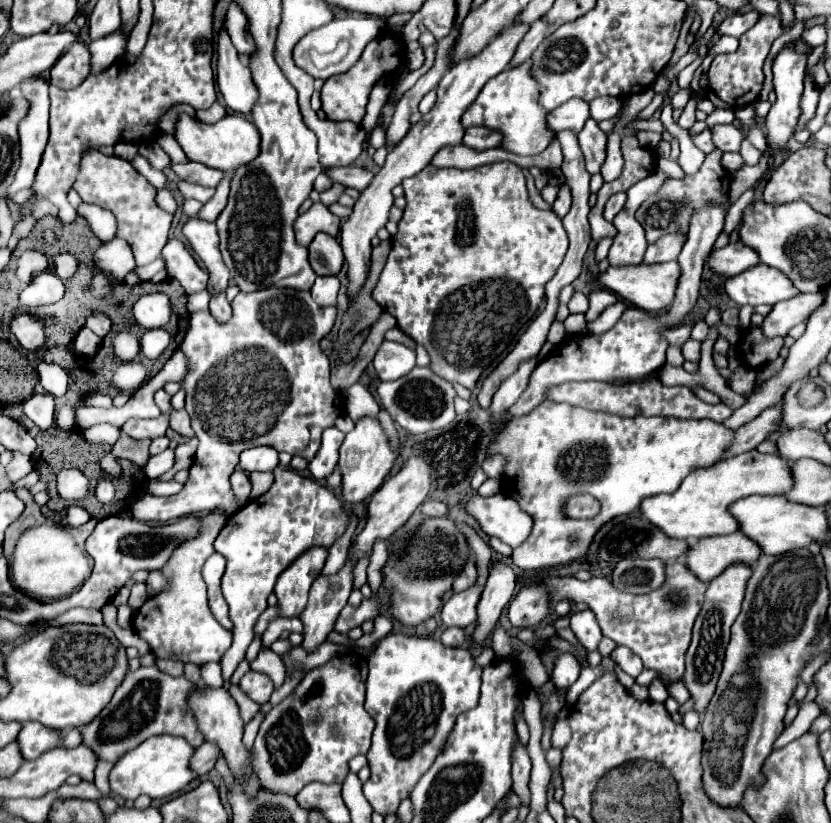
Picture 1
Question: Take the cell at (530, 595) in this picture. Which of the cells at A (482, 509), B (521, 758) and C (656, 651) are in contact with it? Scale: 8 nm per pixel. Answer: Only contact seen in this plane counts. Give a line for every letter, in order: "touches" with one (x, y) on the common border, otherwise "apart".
A: apart
B: apart
C: touches (546, 590)

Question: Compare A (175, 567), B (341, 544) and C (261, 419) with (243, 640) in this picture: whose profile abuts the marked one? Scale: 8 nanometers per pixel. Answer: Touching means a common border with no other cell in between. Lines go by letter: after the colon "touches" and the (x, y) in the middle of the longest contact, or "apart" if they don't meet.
A: touches (218, 533)
B: touches (344, 531)
C: touches (234, 511)

